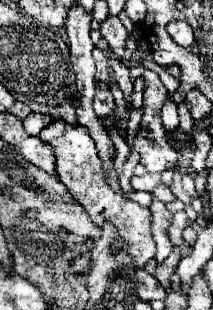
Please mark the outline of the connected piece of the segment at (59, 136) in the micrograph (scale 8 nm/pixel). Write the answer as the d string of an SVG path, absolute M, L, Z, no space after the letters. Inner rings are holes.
M52 120L42 132L40 138L44 142L48 142L54 148L54 156L56 156L56 172L60 176L60 180L68 186L68 190L72 190L74 198L84 206L84 210L90 214L90 218L102 226L104 220L112 222L118 232L120 232L120 240L126 242L126 252L134 258L136 266L144 266L150 258L154 258L156 254L156 244L152 240L152 232L150 232L150 222L152 222L152 214L148 208L120 196L118 192L114 192L102 172L102 162L98 158L96 152L96 144L90 138L90 134L86 132L84 126L80 124L68 124L64 120Z

